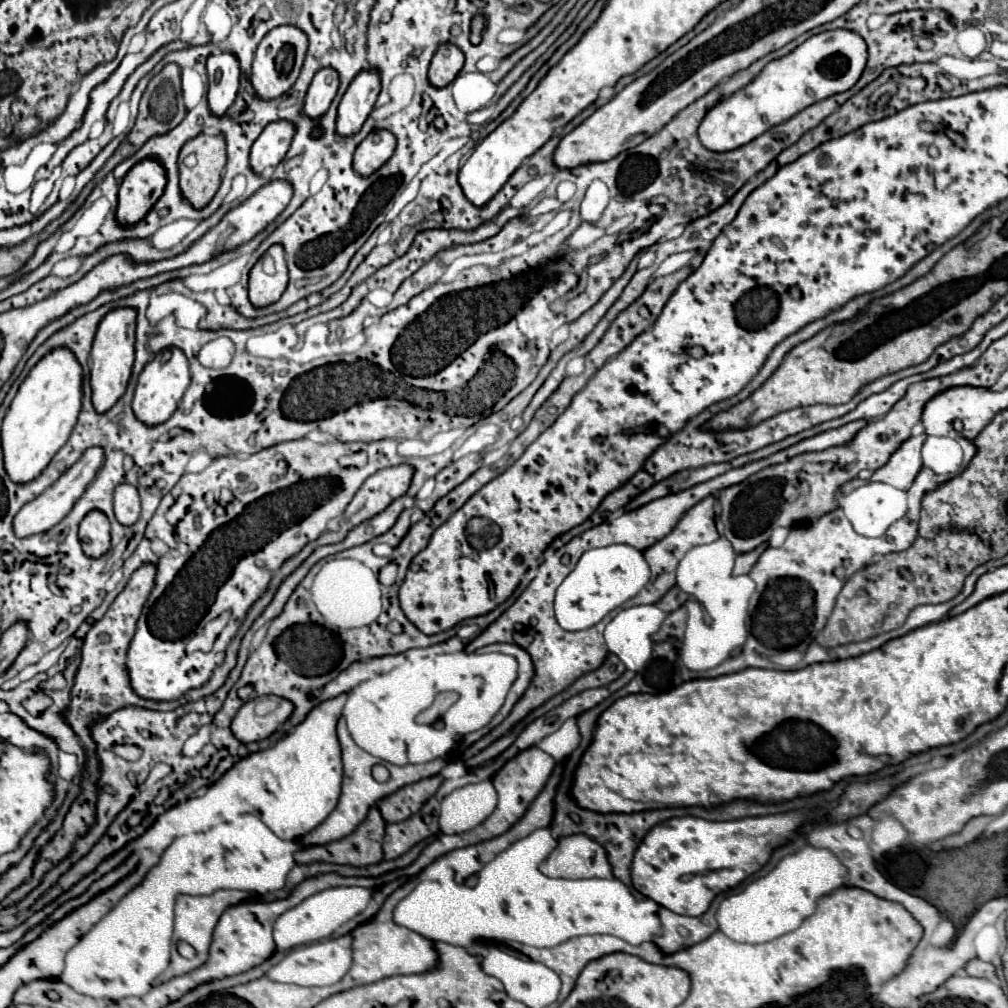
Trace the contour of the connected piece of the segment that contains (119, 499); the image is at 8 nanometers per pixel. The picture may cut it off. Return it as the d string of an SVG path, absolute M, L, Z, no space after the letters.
M122 483L116 487L116 491L114 491L114 513L116 513L118 523L122 523L126 527L130 527L138 521L140 497L138 497L136 487L132 487L128 483Z

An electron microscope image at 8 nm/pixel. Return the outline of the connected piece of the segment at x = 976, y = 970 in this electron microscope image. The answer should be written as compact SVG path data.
M972 959L966 963L966 973L972 975L972 977L984 977L984 979L994 979L996 973L994 973L994 965L992 963L986 963L986 961L980 961L980 959Z

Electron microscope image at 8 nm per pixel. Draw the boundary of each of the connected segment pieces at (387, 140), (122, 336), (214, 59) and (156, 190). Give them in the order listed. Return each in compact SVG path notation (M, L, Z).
M372 131L354 153L354 171L362 177L378 171L394 153L396 139L390 131Z
M114 309L110 311L102 323L98 325L96 339L92 345L92 365L90 365L90 387L92 387L92 403L98 413L108 411L114 403L124 395L132 363L134 363L134 329L136 329L136 311L134 309Z
M220 53L210 55L208 59L208 107L214 115L224 115L236 95L238 95L238 83L240 83L240 65L238 59L232 53Z
M144 159L136 163L120 185L116 219L128 227L146 217L166 187L166 173L158 161Z

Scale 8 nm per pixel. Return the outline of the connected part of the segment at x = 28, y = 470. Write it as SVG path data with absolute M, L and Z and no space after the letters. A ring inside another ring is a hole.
M54 349L28 373L2 423L4 469L14 483L34 481L68 441L82 405L82 367L68 349Z

